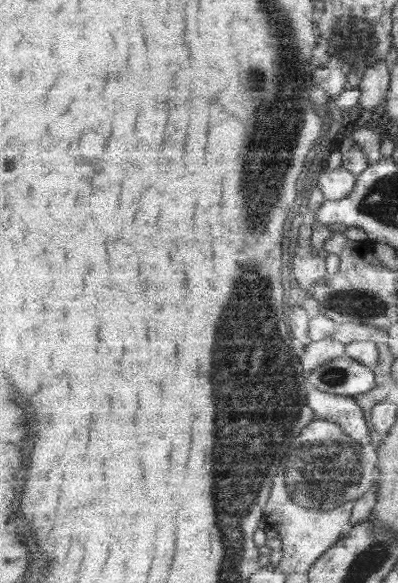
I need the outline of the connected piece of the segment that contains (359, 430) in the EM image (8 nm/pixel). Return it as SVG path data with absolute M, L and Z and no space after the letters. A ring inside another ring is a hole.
M314 387L309 392L309 406L313 408L320 419L327 419L338 423L345 432L364 447L372 448L370 423L364 417L364 409L360 407L358 397L346 397L326 393Z

